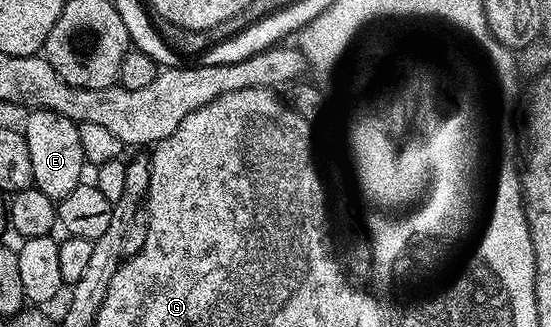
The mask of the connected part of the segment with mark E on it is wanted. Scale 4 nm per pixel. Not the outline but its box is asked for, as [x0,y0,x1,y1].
[21,111,85,201]

